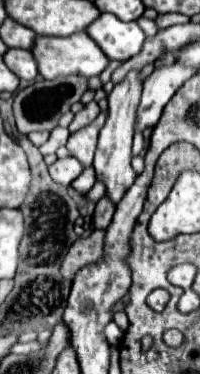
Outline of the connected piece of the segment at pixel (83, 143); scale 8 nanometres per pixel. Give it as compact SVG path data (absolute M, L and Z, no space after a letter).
M101 112L89 126L73 132L67 140L69 154L75 156L85 168L91 166L91 162L93 162L93 154L97 148L97 134L103 128L105 120L107 120L107 112Z

